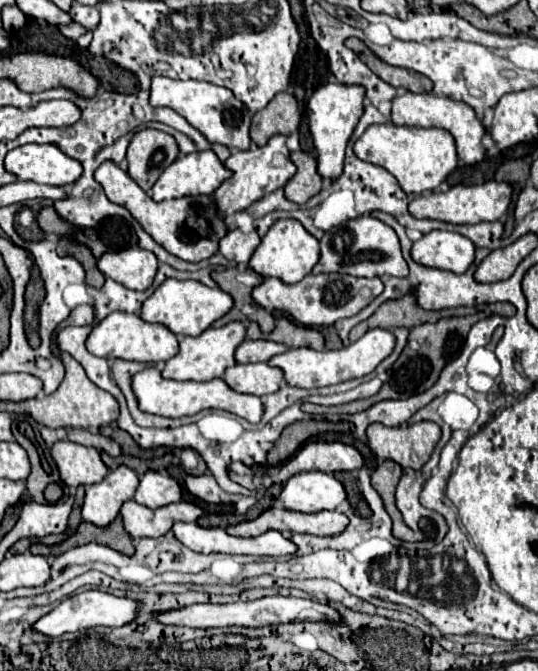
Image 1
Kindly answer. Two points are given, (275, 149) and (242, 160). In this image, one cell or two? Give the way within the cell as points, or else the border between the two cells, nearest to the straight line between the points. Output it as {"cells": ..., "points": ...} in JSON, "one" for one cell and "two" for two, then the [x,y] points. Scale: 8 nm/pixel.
{"cells":"one","points":[[255,160]]}

